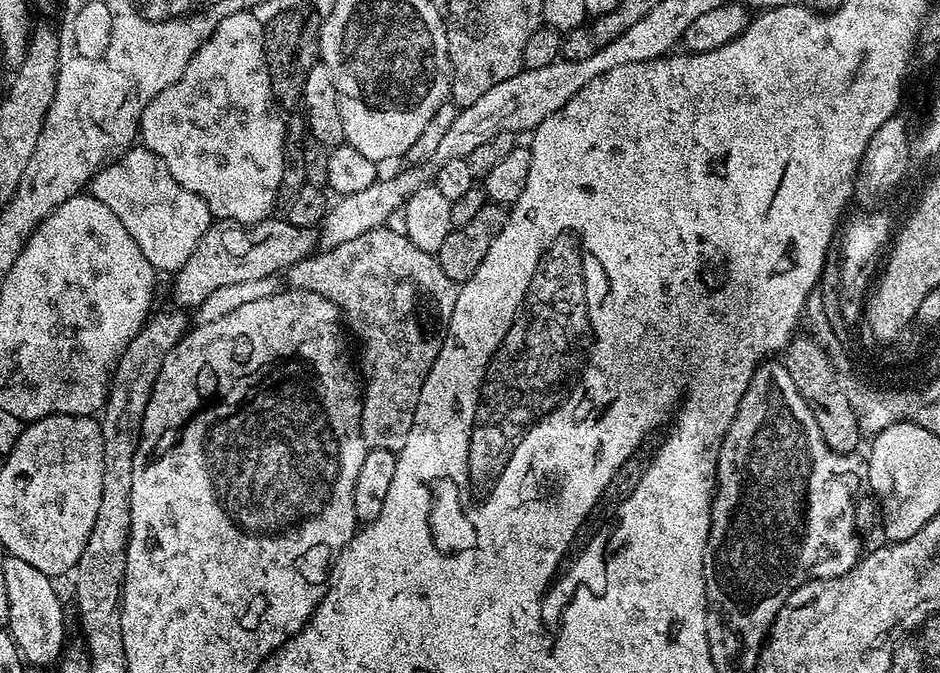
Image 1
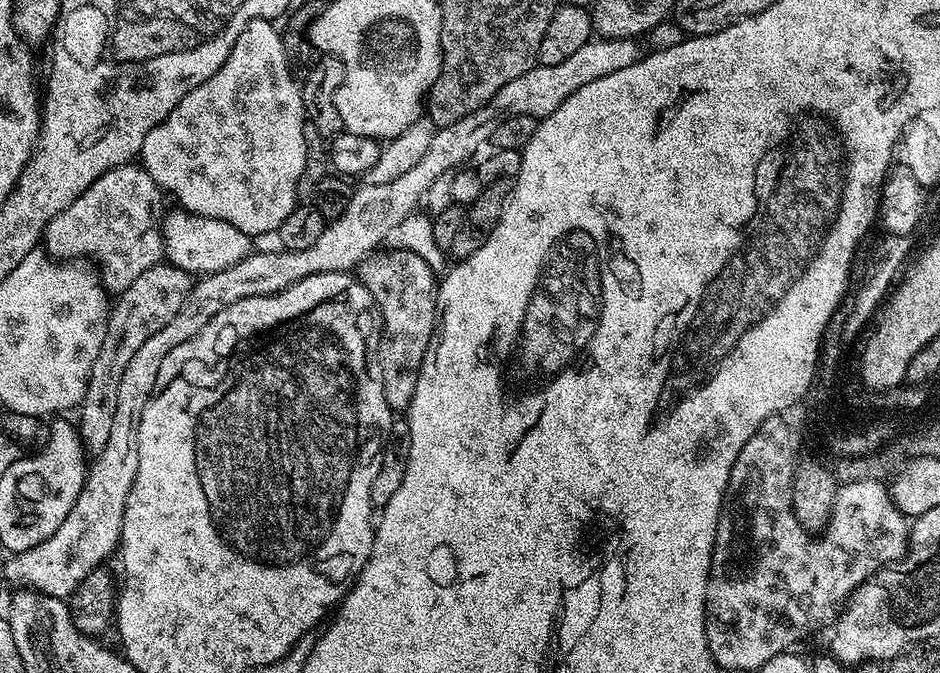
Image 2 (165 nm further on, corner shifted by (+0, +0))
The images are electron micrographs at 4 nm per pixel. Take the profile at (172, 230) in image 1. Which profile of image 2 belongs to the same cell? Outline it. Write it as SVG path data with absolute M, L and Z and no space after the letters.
M177 210L172 212L168 217L163 217L162 231L164 233L164 254L167 263L173 264L176 268L180 268L189 274L203 274L209 276L218 270L226 270L228 266L234 266L238 262L242 262L242 258L246 258L253 251L253 241L242 230L238 230L234 226L230 226L230 222L222 222L218 218L210 218L209 216L200 216L196 212L187 210Z

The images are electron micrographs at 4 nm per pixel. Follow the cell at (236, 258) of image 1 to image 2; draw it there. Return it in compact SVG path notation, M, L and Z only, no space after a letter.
M161 262L150 266L150 270L142 270L142 274L138 274L138 278L134 278L134 282L130 282L130 286L115 297L108 314L106 338L102 338L102 346L98 346L98 358L94 358L90 382L86 382L86 394L78 406L80 440L89 453L98 454L110 440L114 410L118 410L118 389L130 358L134 358L138 346L142 346L146 338L158 334L158 330L162 330L162 326L166 326L166 322L182 310L193 283L189 273L173 264Z

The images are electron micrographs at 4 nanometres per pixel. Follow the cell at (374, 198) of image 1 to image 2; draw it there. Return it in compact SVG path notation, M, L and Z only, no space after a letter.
M633 37L602 40L589 40L582 50L570 54L566 62L558 62L558 66L540 64L531 68L526 74L514 78L514 82L506 82L489 104L483 104L474 114L466 114L445 128L437 128L434 142L422 159L408 173L394 178L394 182L378 182L377 184L361 183L360 189L353 191L347 197L342 214L337 220L331 221L322 230L318 242L306 250L286 252L253 251L242 262L228 266L226 270L218 270L209 276L201 275L188 291L186 302L158 334L146 338L142 346L138 346L134 358L130 358L126 371L122 374L122 382L118 389L118 410L114 410L114 426L110 429L110 440L98 453L96 465L91 465L84 490L78 502L66 514L62 526L46 542L24 552L9 555L4 564L4 576L13 586L19 585L19 580L25 580L25 585L31 586L37 592L61 598L71 597L72 592L96 568L105 563L108 555L117 551L120 543L120 531L126 514L126 502L130 498L130 490L134 486L134 478L138 474L138 426L142 418L142 410L156 391L158 370L162 366L162 358L174 350L174 346L182 346L190 338L194 338L222 310L229 308L234 302L251 296L269 296L290 287L302 278L310 278L314 274L330 274L331 272L351 273L361 261L371 252L377 251L385 243L384 239L391 237L402 218L417 211L421 207L424 195L430 190L430 185L446 171L459 169L467 165L468 160L483 144L487 145L492 139L494 130L508 116L534 116L543 118L558 110L574 90L582 90L586 82L594 82L594 78L602 78L606 74L614 74L614 70L622 70L640 59L642 49Z

